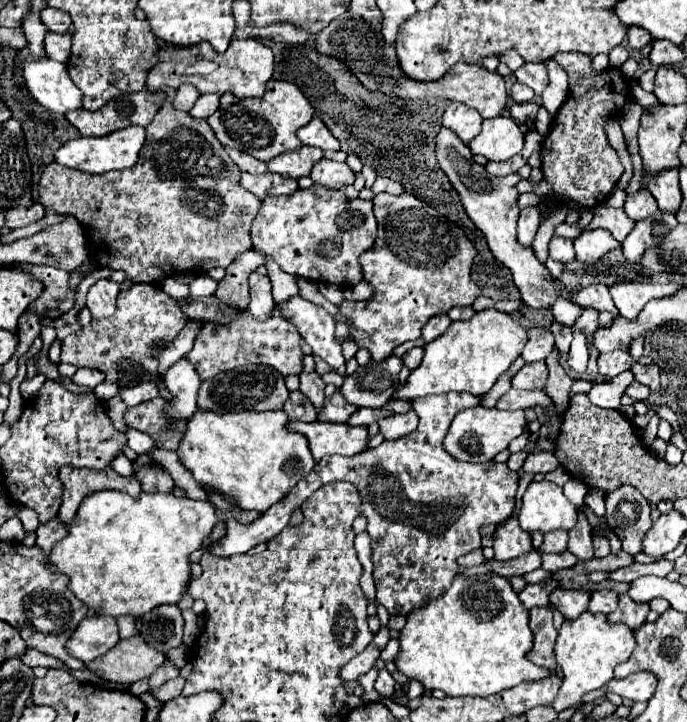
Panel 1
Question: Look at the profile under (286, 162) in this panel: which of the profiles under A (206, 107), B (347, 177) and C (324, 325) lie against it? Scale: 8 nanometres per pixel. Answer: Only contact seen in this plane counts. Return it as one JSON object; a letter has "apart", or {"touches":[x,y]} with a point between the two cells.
{"A":"apart","B":{"touches":[314,166]},"C":"apart"}

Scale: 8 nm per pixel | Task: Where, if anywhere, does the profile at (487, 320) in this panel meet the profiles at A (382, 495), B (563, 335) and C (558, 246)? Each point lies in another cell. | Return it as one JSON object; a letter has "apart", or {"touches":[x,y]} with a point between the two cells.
{"A":{"touches":[447,393]},"B":"apart","C":"apart"}

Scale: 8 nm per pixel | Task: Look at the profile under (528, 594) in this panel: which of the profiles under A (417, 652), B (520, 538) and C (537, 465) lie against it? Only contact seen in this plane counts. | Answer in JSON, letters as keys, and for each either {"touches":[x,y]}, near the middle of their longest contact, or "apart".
{"A":{"touches":[522,604]},"B":"apart","C":"apart"}

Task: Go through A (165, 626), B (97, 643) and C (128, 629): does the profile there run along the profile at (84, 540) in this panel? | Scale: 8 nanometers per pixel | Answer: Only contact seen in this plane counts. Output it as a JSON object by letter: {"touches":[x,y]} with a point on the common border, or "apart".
{"A":{"touches":[158,605]},"B":{"touches":[102,614]},"C":{"touches":[126,614]}}

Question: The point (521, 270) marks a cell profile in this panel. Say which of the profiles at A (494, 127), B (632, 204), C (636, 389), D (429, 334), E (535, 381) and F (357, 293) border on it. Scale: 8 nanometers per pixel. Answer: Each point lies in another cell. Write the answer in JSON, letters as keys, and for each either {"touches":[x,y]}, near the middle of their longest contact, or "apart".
{"A":{"touches":[470,149]},"B":"apart","C":"apart","D":"apart","E":"apart","F":"apart"}

